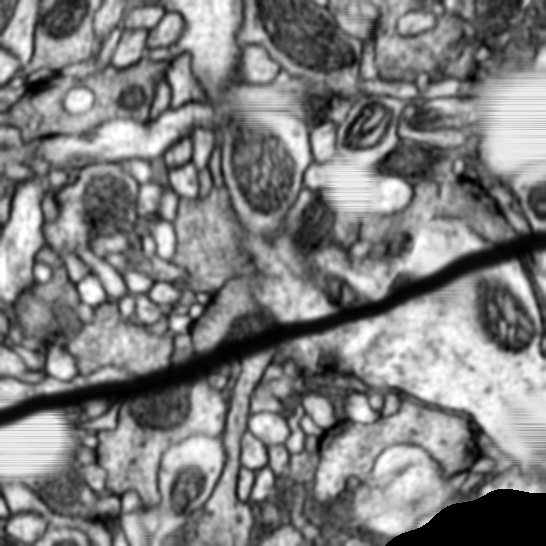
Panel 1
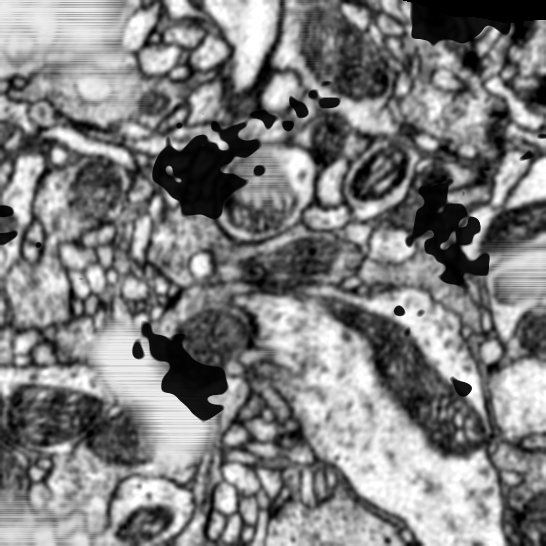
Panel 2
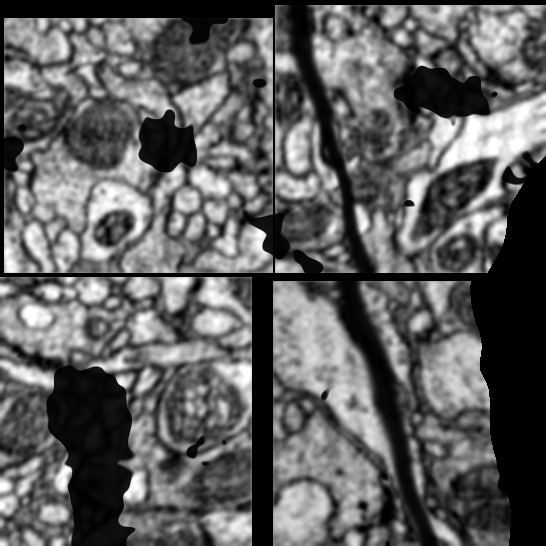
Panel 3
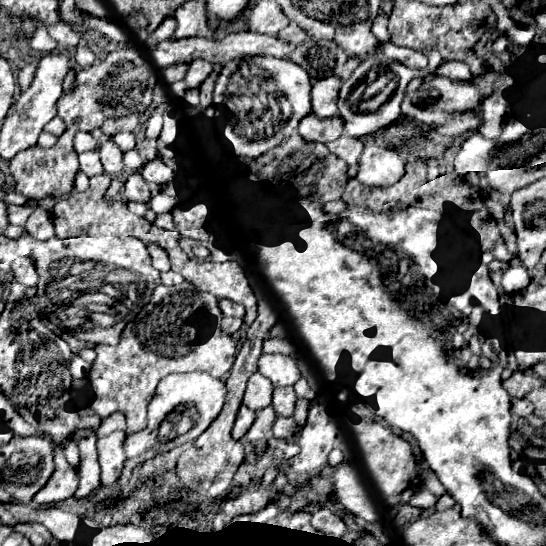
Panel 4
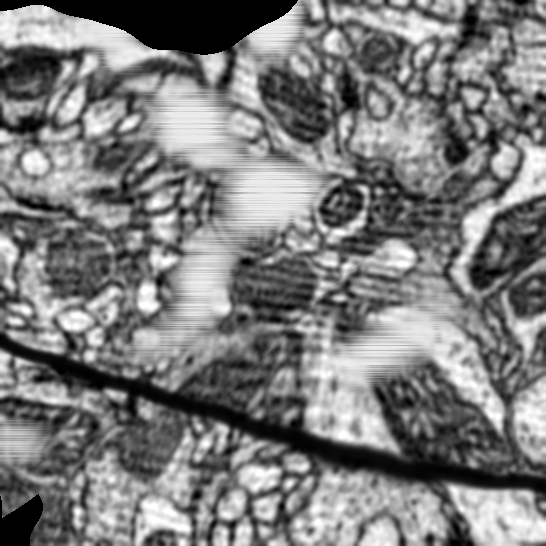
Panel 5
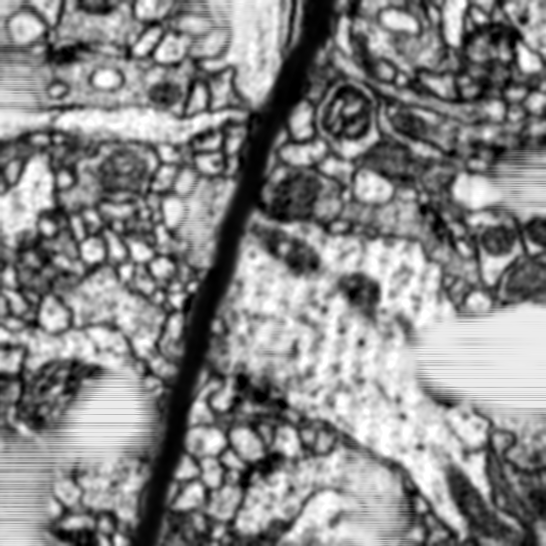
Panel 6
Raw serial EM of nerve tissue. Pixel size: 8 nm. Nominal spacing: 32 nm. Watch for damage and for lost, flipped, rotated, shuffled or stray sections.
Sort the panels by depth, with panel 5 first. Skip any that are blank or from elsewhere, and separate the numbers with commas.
5, 3, 2, 4, 1, 6

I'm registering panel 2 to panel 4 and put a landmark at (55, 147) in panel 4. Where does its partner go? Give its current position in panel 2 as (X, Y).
(42, 261)

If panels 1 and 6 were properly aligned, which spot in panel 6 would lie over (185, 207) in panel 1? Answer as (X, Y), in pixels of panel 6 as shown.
(205, 185)

